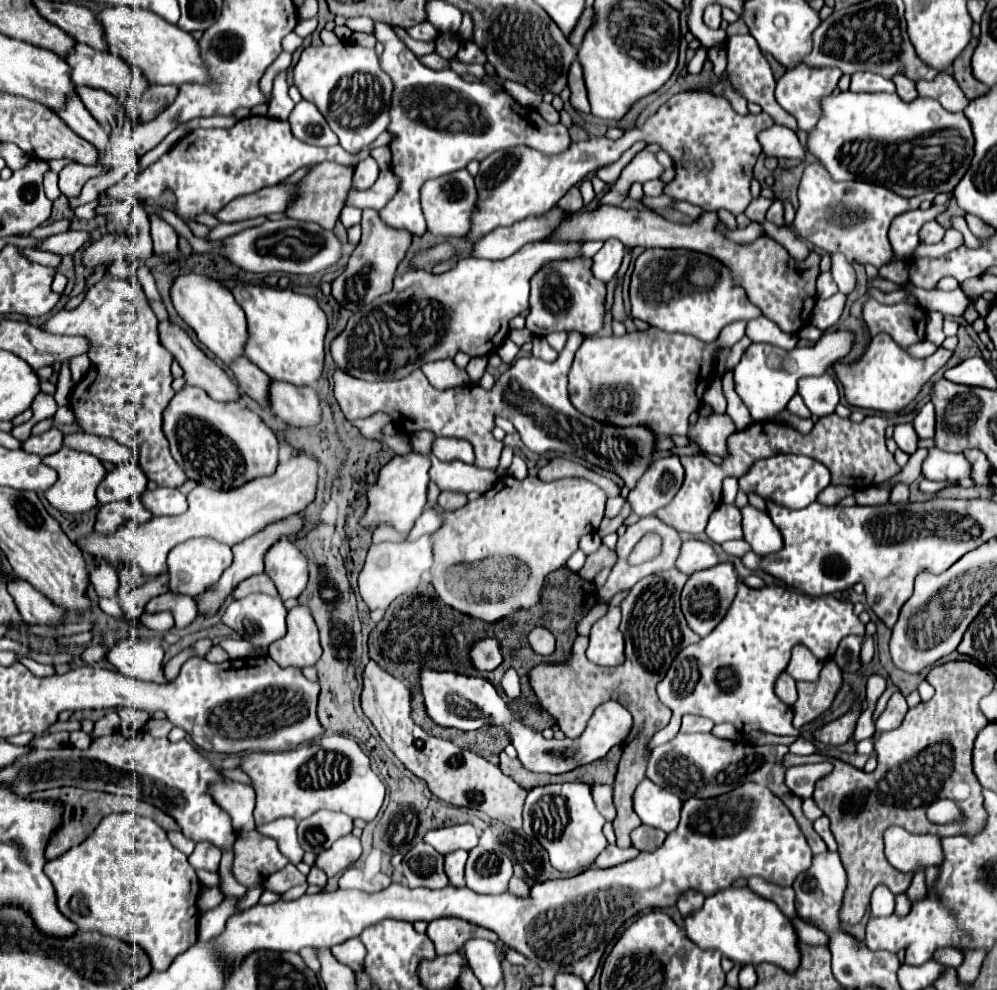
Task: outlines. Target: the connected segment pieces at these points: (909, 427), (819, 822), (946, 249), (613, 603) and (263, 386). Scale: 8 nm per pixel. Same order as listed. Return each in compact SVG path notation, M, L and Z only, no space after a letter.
M907 422L907 424L897 424L895 426L895 434L893 434L897 446L907 452L907 454L913 454L917 450L917 442L919 442L919 436L917 432L913 430L913 424Z
M821 816L821 818L817 818L817 820L813 822L813 826L815 826L815 832L817 832L817 834L823 838L823 842L827 844L827 850L835 852L835 850L837 850L837 842L835 842L831 830L829 830L829 818L827 818L827 816Z
M949 228L949 230L945 232L945 238L943 238L941 242L933 244L933 246L927 246L927 244L917 246L917 250L915 250L913 256L909 258L909 262L917 260L917 258L941 258L941 256L949 254L951 250L955 250L955 248L961 246L961 244L963 244L961 234L959 234L955 228Z
M629 590L615 594L607 604L605 616L591 626L587 648L589 662L599 666L621 666L625 662L623 634L619 630L619 622L621 622L621 602L627 592Z
M245 356L233 360L233 364L229 364L239 388L243 394L247 394L249 398L253 398L255 402L259 402L265 410L267 410L267 388L269 388L269 376L263 374L253 362L249 362Z

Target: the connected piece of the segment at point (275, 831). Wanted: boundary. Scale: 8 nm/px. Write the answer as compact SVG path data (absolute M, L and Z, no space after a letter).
M273 820L269 824L257 826L259 834L265 834L267 838L273 838L279 842L281 854L291 862L299 864L303 858L303 848L297 842L297 822L291 820Z

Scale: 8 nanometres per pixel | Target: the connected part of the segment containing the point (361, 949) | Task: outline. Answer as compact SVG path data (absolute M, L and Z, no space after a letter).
M353 938L353 940L347 940L343 944L337 944L331 948L333 956L343 962L343 964L349 964L351 970L361 970L363 968L363 958L365 958L365 946Z

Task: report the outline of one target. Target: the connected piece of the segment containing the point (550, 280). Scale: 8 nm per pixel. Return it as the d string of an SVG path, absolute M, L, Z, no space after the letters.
M571 258L565 262L549 262L531 278L531 306L527 314L527 330L535 336L547 336L561 330L577 330L593 336L603 324L605 284L593 278L591 258Z

